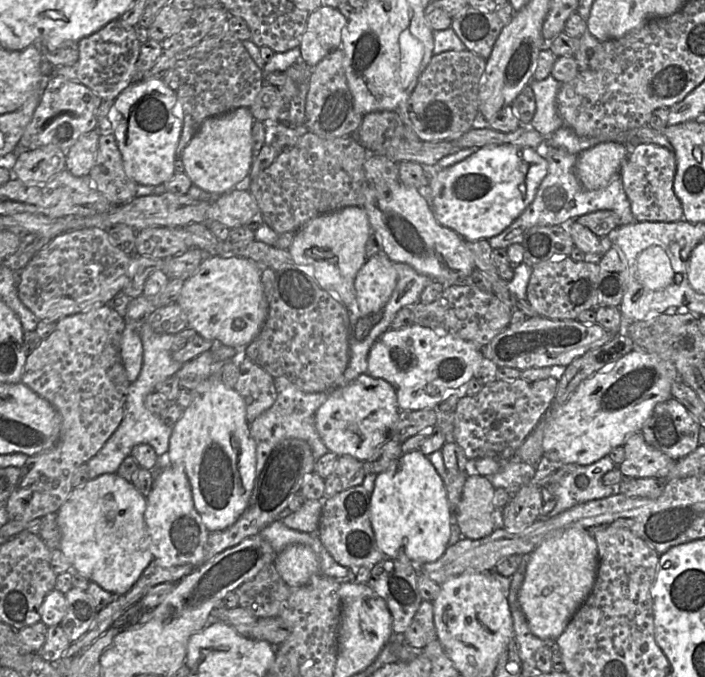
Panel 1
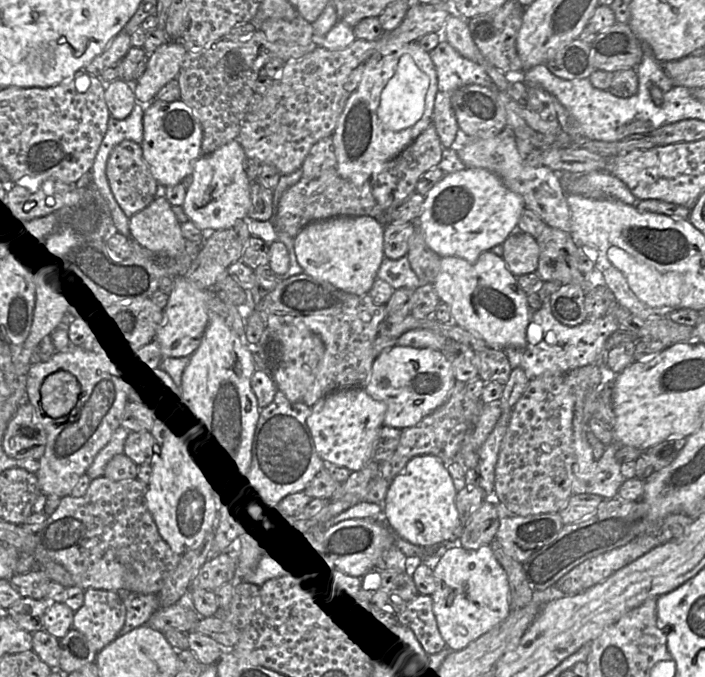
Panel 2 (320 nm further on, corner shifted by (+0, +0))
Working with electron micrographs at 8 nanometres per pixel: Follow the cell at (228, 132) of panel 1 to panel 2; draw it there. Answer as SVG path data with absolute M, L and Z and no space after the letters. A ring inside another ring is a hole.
M235 139L212 152L201 155L193 166L192 184L182 205L189 220L205 234L226 230L248 217L251 206L250 180L247 176L248 157Z

